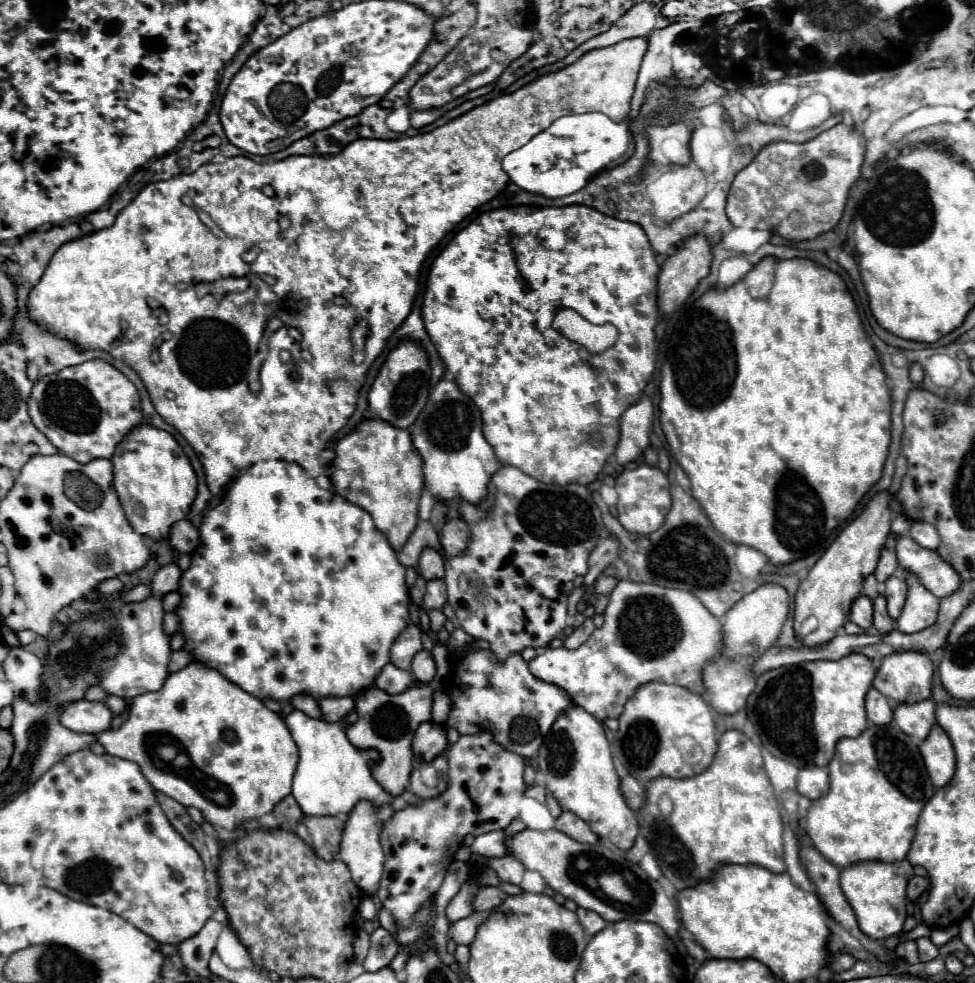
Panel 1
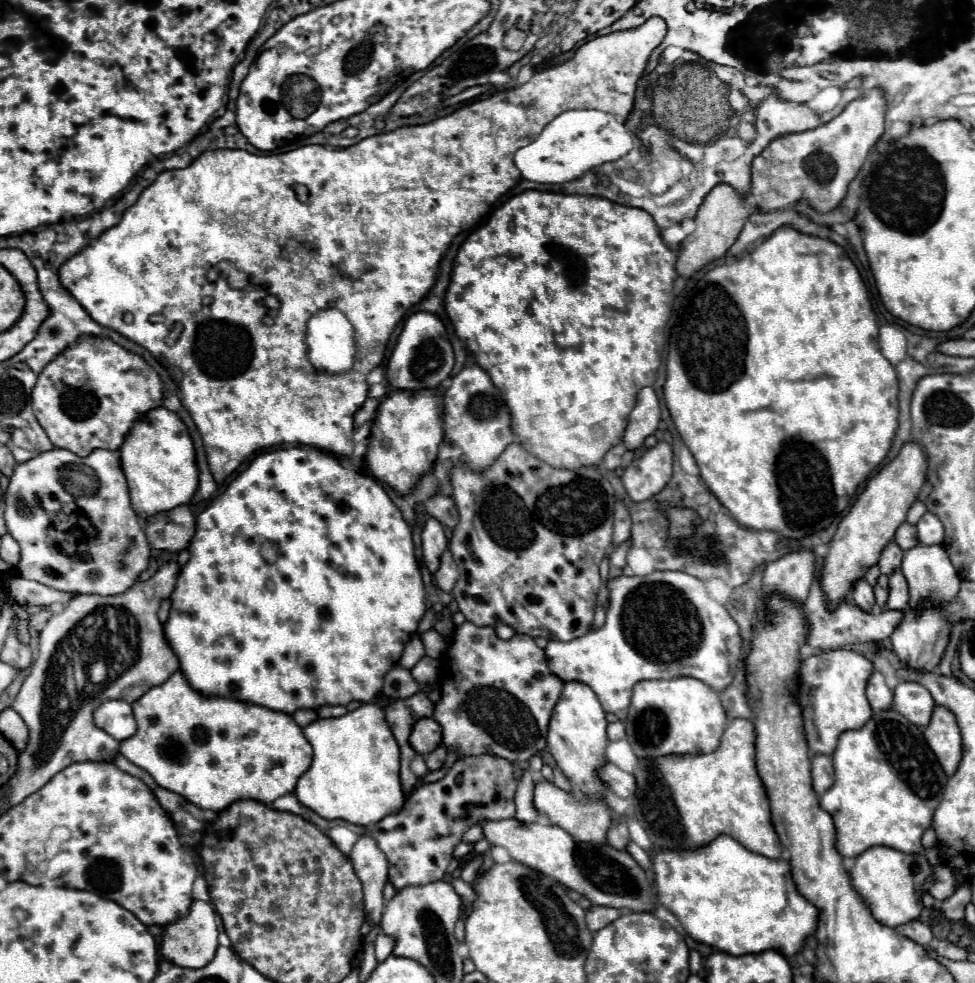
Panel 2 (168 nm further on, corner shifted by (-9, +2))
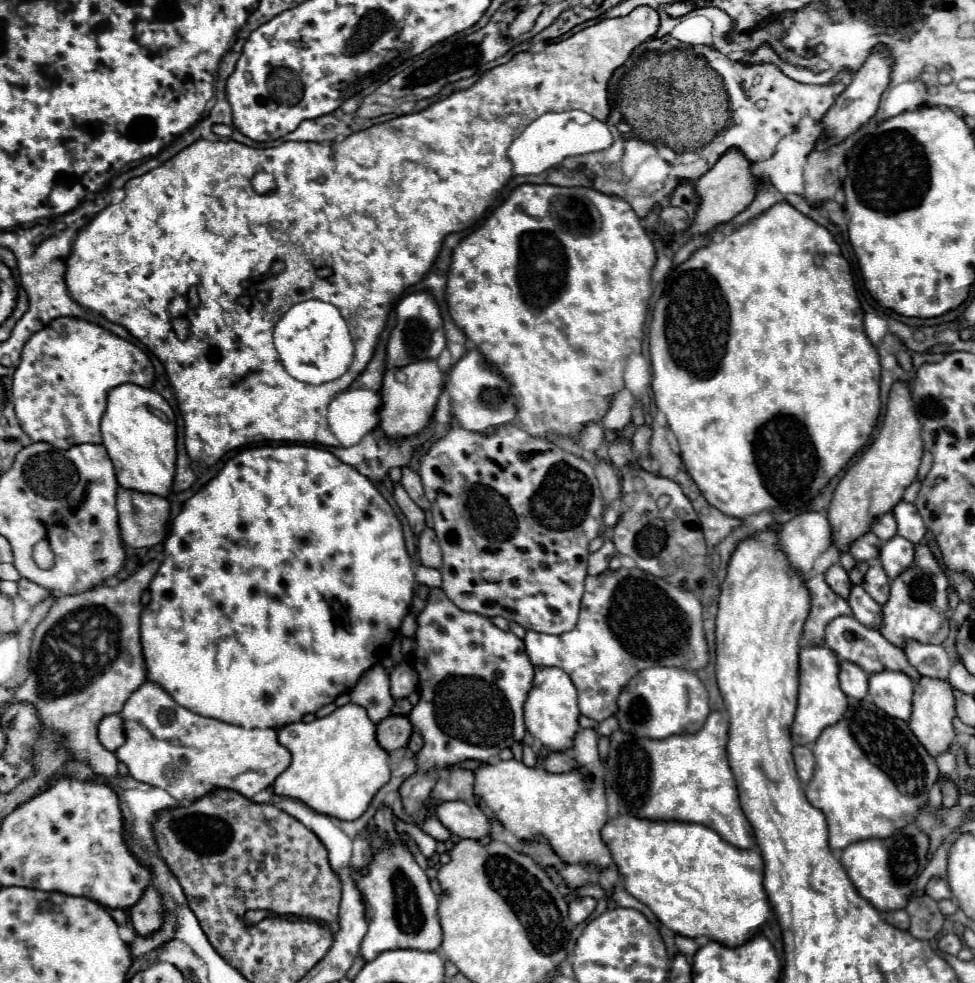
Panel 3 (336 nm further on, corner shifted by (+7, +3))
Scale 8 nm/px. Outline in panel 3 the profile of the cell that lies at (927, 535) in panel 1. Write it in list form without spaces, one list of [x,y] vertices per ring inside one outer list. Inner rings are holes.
[[[900,501],[894,507],[892,513],[894,513],[894,519],[898,523],[898,535],[900,537],[906,537],[912,543],[920,543],[924,539],[926,527],[924,527],[924,521],[922,521],[920,513],[916,511],[916,507],[912,503]]]

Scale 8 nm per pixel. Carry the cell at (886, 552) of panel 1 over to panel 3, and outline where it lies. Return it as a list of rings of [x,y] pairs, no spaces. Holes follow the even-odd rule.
[[[866,533],[860,539],[856,539],[856,543],[852,543],[850,555],[856,559],[856,563],[874,563],[880,557],[880,547],[882,541],[874,533]]]

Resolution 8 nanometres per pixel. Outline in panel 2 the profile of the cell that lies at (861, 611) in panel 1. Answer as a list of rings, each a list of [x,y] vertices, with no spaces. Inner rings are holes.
[[[860,578],[860,580],[856,580],[856,582],[852,584],[852,592],[850,592],[850,596],[852,596],[854,604],[860,606],[860,608],[866,610],[866,612],[872,612],[872,610],[876,608],[872,586],[870,586],[864,578]]]

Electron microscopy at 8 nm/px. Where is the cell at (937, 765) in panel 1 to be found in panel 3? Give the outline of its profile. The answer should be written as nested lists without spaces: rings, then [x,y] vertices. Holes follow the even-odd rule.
[[[922,677],[920,683],[914,687],[912,705],[914,705],[914,711],[912,711],[912,717],[910,717],[908,725],[910,725],[912,733],[916,735],[916,739],[924,745],[924,749],[932,757],[938,757],[938,755],[946,753],[950,743],[954,743],[954,739],[956,739],[956,733],[954,733],[954,727],[952,727],[952,719],[956,717],[952,687],[946,681]]]

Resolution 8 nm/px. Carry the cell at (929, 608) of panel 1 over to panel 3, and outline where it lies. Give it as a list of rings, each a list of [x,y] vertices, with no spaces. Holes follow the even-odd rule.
[[[892,537],[886,541],[880,549],[880,563],[890,579],[896,579],[900,573],[904,573],[908,567],[912,567],[916,555],[914,543],[910,543],[904,537]]]

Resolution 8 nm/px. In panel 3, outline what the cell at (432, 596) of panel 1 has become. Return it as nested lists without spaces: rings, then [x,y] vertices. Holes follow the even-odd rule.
[[[426,527],[418,537],[418,559],[424,567],[430,567],[430,569],[442,567],[442,555],[436,543],[436,533],[430,527]]]

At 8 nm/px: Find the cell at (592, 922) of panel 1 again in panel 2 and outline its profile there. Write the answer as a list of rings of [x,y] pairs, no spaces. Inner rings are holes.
[[[590,906],[586,910],[586,924],[592,932],[598,932],[600,928],[608,926],[612,920],[616,920],[620,916],[618,908],[610,908],[610,906]]]

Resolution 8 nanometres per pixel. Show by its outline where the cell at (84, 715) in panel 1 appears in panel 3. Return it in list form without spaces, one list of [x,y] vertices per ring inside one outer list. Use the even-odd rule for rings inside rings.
[[[106,715],[100,721],[98,739],[108,751],[116,751],[124,743],[124,727],[120,715]]]

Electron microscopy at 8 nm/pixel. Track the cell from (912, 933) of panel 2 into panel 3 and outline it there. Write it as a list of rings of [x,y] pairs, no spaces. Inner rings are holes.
[[[900,909],[900,911],[890,911],[890,913],[884,913],[882,915],[890,925],[894,925],[894,927],[898,927],[898,929],[902,929],[902,931],[906,931],[908,927],[910,927],[910,921],[908,921],[908,913],[904,911],[904,909]]]

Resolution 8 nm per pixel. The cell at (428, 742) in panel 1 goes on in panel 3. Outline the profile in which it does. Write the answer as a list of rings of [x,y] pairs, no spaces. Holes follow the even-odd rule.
[[[390,715],[378,725],[376,739],[378,739],[380,747],[384,747],[386,751],[394,751],[394,749],[404,749],[410,741],[412,733],[414,733],[414,727],[408,717]]]

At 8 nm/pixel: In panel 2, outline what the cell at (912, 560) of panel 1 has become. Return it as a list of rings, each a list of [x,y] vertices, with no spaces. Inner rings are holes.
[[[904,522],[896,534],[894,534],[894,542],[902,548],[902,550],[908,550],[908,548],[914,548],[918,544],[918,538],[916,538],[916,526]]]

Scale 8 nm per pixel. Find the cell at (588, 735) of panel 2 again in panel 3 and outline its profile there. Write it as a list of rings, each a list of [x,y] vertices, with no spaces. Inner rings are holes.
[[[536,667],[534,687],[528,693],[524,705],[524,719],[528,733],[534,735],[552,753],[566,751],[574,745],[574,737],[580,731],[578,717],[580,717],[580,709],[578,709],[578,697],[572,679],[558,667],[546,667],[546,669]]]

